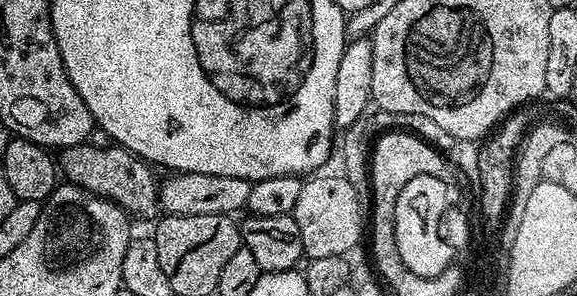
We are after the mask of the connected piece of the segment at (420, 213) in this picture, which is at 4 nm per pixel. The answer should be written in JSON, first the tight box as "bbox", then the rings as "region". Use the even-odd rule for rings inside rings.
{"bbox":[395,174,455,278],"region":[[[420,174],[407,184],[407,188],[403,188],[403,192],[399,192],[399,200],[395,200],[395,240],[399,256],[403,256],[403,264],[407,264],[415,276],[434,278],[454,261],[455,251],[439,236],[440,221],[451,206],[449,194],[451,188],[447,183],[434,176]]]}

